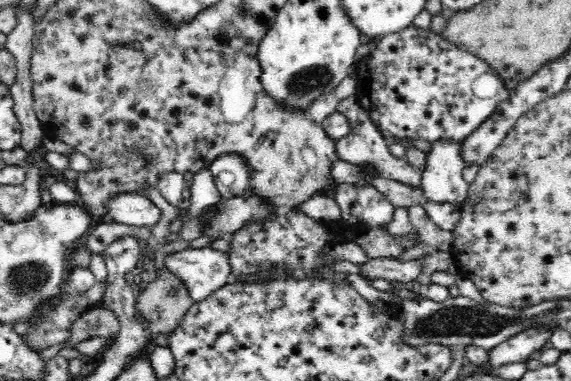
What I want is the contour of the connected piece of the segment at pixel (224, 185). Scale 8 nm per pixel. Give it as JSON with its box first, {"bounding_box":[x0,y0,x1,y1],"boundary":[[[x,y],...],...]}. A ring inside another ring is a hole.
{"bounding_box":[209,153,250,199],"boundary":[[[235,153],[222,155],[210,165],[209,170],[212,172],[214,181],[216,181],[218,192],[222,194],[224,199],[248,195],[250,173],[239,155],[235,155]]]}

